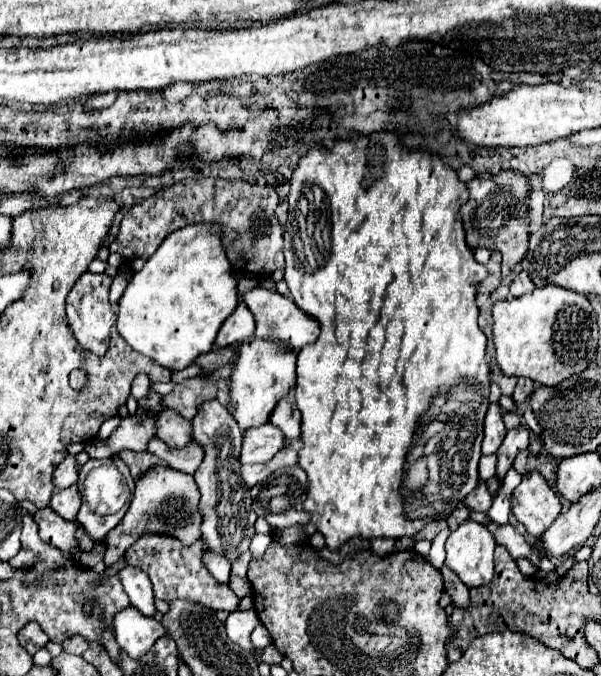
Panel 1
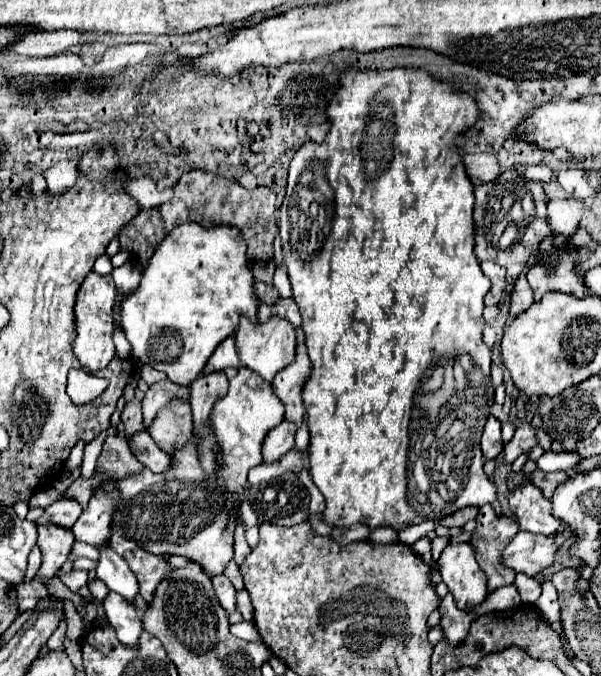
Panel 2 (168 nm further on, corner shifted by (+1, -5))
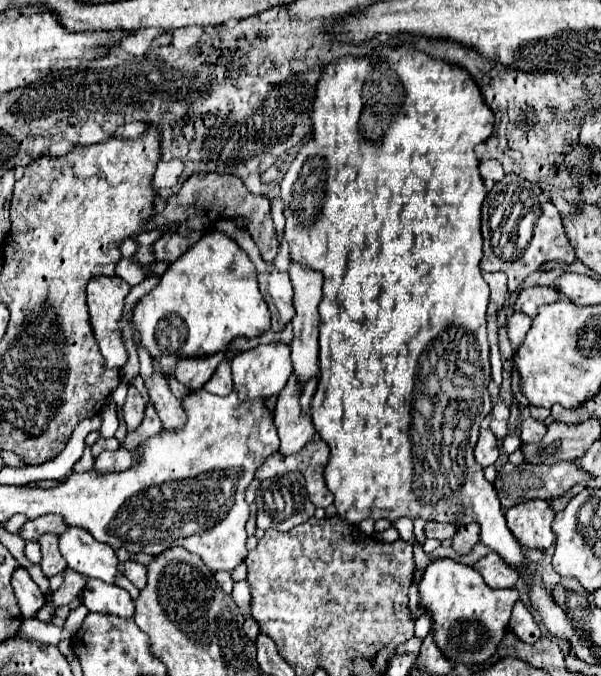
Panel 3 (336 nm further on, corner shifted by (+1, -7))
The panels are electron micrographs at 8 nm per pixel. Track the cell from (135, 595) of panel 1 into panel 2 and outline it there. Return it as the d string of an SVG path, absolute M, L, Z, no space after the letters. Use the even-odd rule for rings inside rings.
M109 545L99 547L99 561L97 561L97 577L115 593L123 595L125 599L133 601L139 593L137 579L133 577L133 571L125 563L121 555L117 555Z

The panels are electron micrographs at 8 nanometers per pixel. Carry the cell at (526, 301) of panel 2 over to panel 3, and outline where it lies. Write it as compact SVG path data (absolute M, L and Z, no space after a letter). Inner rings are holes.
M515 311L507 319L507 333L509 333L509 339L511 339L513 347L521 345L521 341L525 339L529 327L531 327L531 319L529 319L529 315L521 315L521 311Z

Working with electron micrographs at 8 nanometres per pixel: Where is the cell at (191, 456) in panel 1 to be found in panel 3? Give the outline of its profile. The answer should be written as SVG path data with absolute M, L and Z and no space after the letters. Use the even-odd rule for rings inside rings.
M119 447L117 451L103 451L94 458L94 469L107 473L107 471L123 471L131 465L137 465L141 459L141 453L137 449L129 451L125 447Z

